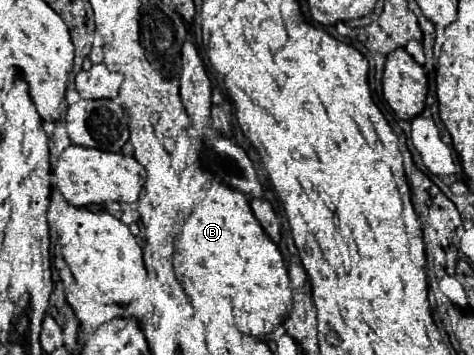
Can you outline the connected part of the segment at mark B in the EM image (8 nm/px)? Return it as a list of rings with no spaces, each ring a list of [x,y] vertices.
[[[214,181],[212,189],[202,199],[200,207],[188,217],[182,227],[182,255],[194,285],[208,295],[226,295],[234,305],[234,319],[242,333],[264,337],[276,327],[282,327],[294,307],[294,285],[290,273],[276,243],[266,235],[260,221],[254,217],[248,197],[238,191],[226,189],[220,181]]]

